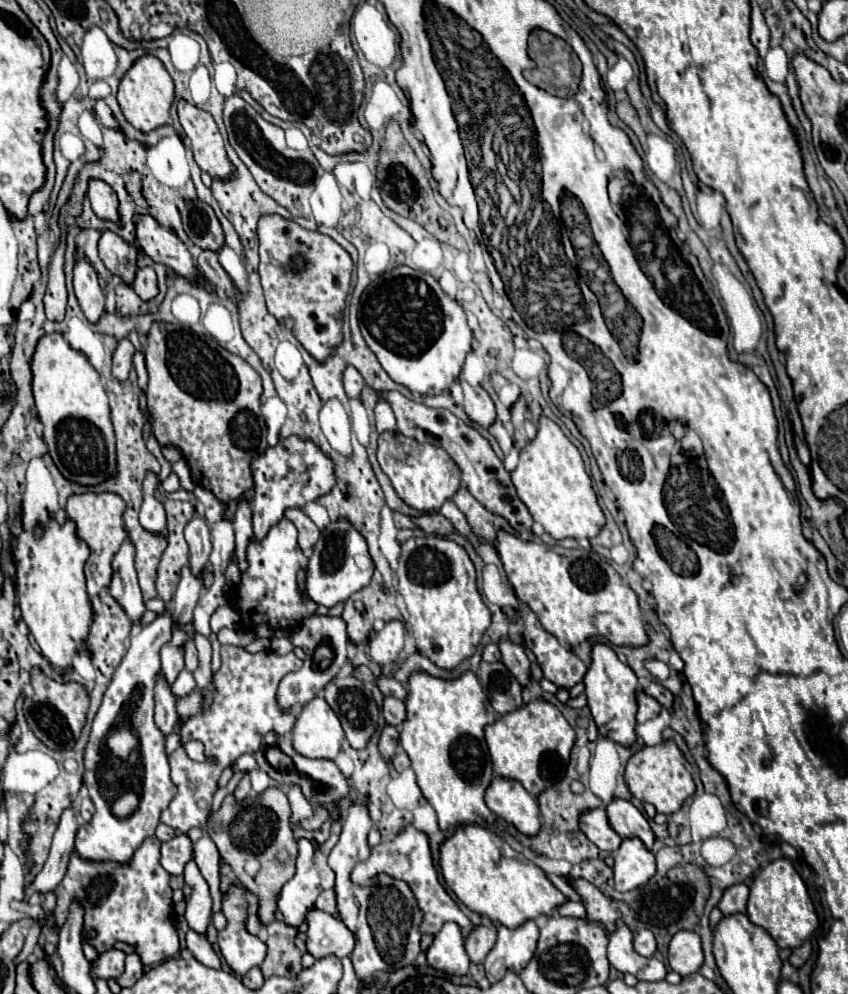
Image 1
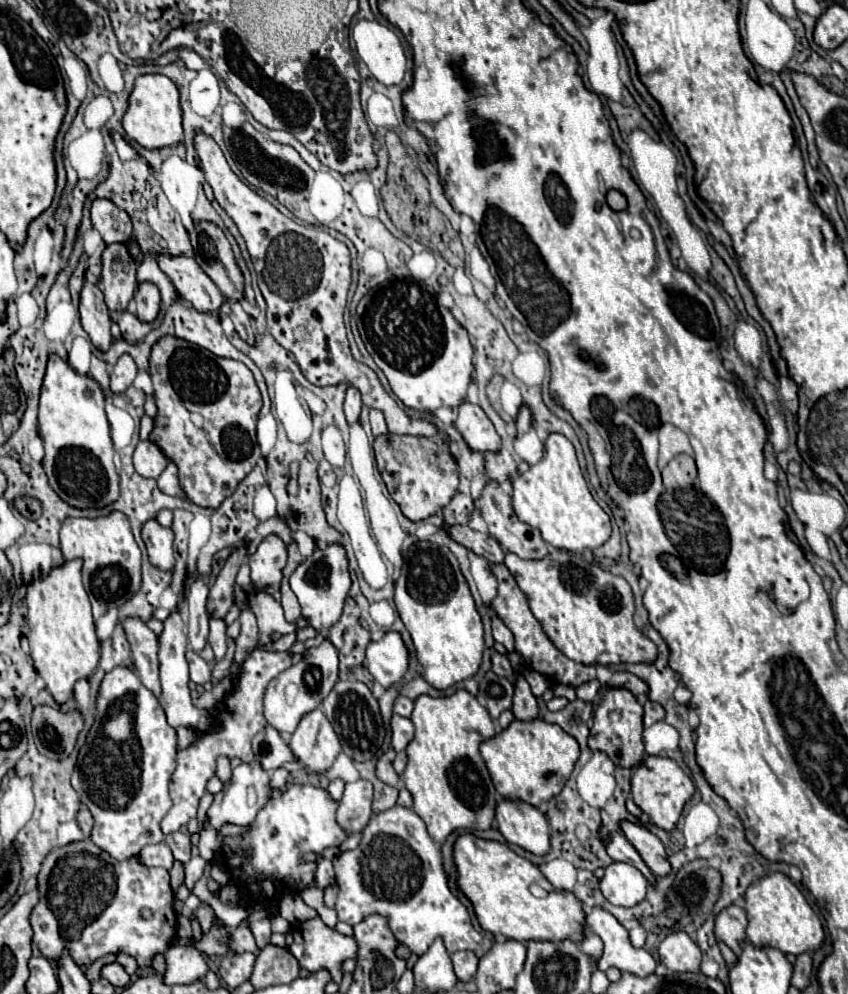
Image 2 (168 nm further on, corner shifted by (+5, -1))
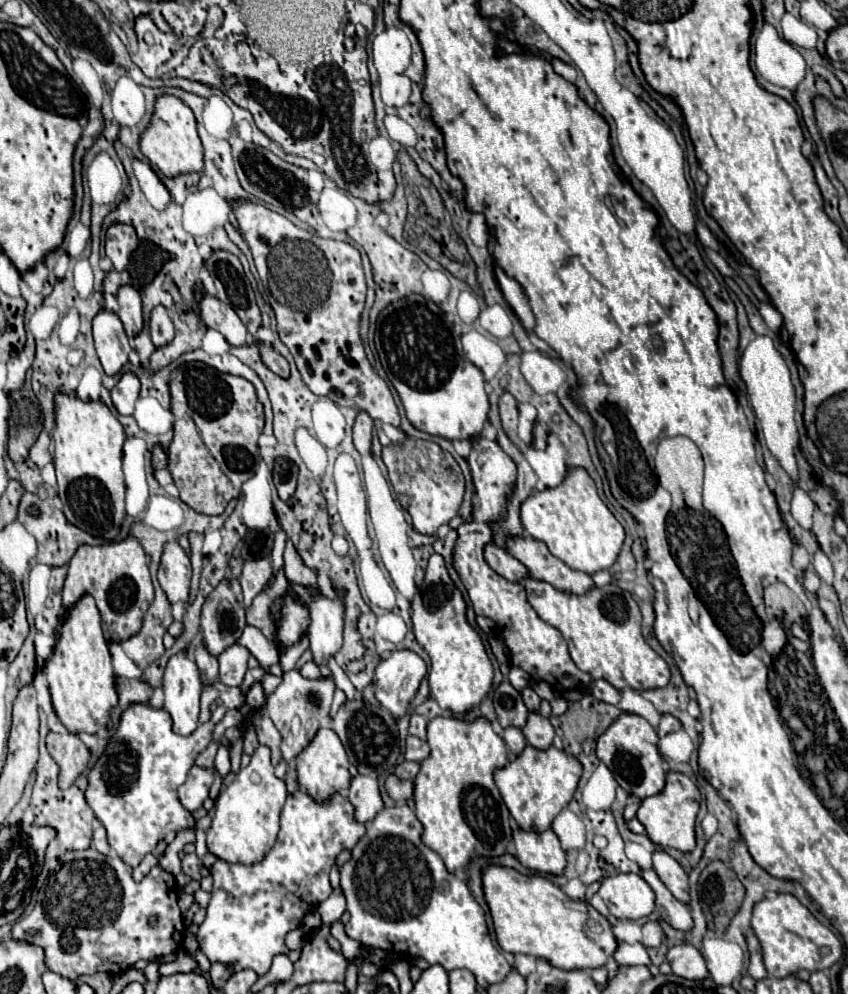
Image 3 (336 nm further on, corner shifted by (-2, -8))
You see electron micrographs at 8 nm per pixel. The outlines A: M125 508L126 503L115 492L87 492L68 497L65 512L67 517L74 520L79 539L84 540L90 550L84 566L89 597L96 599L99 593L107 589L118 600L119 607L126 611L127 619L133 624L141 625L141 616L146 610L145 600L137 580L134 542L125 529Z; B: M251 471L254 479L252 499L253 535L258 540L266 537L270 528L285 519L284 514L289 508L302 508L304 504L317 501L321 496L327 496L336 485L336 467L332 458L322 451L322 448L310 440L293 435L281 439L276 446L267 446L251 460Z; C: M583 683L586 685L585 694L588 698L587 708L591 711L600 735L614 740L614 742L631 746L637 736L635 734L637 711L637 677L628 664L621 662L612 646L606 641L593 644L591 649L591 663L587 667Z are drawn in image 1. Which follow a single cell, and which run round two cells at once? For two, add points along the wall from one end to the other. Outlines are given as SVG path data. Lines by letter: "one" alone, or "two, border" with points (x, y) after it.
A: two, border (127, 534), (110, 562), (112, 575), (107, 588)
B: one
C: one

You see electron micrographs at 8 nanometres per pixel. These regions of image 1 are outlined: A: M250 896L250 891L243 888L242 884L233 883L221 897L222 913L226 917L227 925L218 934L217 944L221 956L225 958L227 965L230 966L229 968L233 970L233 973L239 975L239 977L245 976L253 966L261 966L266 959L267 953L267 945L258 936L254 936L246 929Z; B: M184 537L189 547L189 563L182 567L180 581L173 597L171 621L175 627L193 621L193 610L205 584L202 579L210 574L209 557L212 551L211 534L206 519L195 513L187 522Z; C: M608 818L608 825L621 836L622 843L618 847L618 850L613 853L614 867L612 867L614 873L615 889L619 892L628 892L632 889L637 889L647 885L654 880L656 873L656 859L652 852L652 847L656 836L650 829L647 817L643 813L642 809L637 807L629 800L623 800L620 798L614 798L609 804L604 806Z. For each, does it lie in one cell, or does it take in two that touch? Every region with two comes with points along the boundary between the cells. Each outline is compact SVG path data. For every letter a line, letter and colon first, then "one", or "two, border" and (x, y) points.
A: one
B: two, border (189, 563), (190, 569), (196, 575), (208, 566)
C: two, border (623, 839), (625, 837), (637, 837), (651, 849)

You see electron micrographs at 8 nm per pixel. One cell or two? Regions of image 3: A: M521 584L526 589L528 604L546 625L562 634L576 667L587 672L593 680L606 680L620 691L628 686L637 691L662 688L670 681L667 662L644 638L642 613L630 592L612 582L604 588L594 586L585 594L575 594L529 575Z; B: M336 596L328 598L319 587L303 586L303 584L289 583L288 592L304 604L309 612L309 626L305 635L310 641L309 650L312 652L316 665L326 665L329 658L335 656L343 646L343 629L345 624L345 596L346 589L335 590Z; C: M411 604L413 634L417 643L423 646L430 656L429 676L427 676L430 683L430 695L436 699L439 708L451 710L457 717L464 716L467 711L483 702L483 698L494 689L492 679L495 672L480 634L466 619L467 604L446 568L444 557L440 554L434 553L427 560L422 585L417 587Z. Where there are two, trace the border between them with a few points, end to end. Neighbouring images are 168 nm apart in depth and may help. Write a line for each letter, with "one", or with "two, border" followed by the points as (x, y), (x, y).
A: one
B: one
C: one

